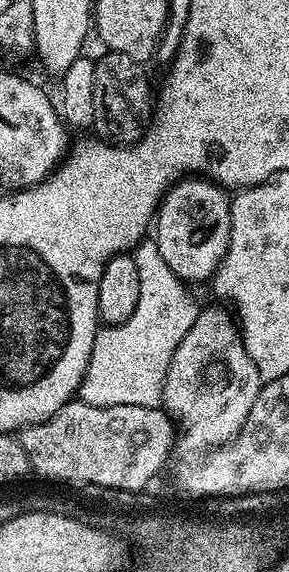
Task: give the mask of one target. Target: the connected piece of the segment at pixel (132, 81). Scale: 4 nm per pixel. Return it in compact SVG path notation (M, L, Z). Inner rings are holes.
M107 51L95 59L93 73L94 134L116 145L130 145L147 130L153 114L153 87L147 80L144 64L125 57L120 51Z

